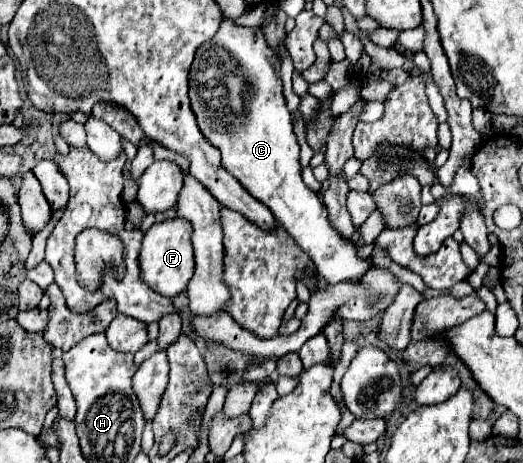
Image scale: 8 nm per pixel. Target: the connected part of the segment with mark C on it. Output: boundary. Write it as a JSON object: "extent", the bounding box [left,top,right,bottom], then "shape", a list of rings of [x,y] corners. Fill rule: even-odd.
{"extent":[189,17,369,283],"shape":[[[225,17],[221,21],[219,31],[213,35],[209,43],[203,43],[197,53],[195,61],[189,71],[189,99],[193,113],[197,115],[197,123],[205,139],[221,151],[223,167],[263,205],[267,205],[273,217],[287,229],[287,233],[297,241],[297,245],[311,255],[317,265],[317,273],[327,279],[327,283],[339,283],[345,279],[361,279],[369,269],[367,259],[359,259],[355,255],[355,245],[343,239],[327,221],[327,209],[319,203],[317,193],[311,191],[301,179],[301,165],[299,165],[299,143],[293,133],[291,113],[287,111],[285,97],[283,97],[283,83],[279,77],[281,61],[277,53],[267,45],[261,29],[253,27],[239,27],[235,19]],[[233,91],[243,95],[243,109],[215,109],[213,99],[231,99]]]}

